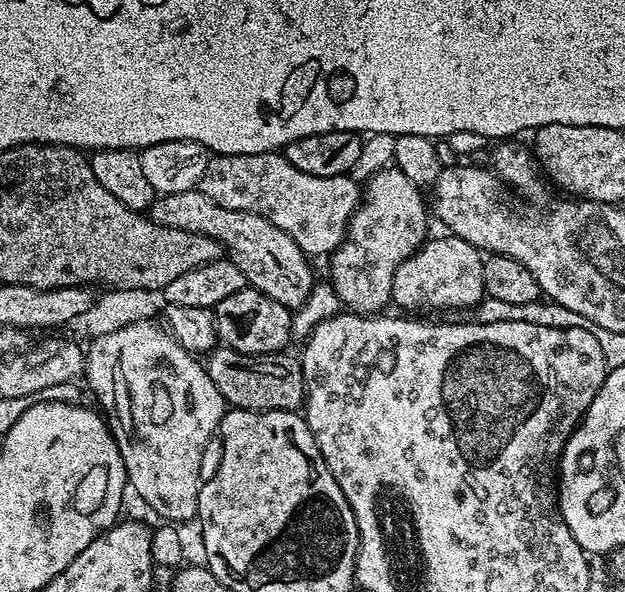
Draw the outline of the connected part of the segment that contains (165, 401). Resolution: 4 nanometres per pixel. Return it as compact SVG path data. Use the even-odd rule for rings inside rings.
M148 320L127 324L126 327L119 328L118 331L111 332L109 335L101 335L93 338L85 350L85 373L84 381L89 381L89 386L93 389L93 394L97 397L96 405L103 411L104 417L111 423L113 439L117 441L119 452L123 456L125 465L125 477L128 485L158 514L161 520L166 523L178 524L189 519L196 519L197 516L197 493L201 491L203 473L201 474L201 461L205 458L205 449L209 446L209 441L214 441L218 433L221 418L225 415L227 403L219 389L212 383L211 376L208 375L206 367L194 355L189 354L184 348L169 335L168 329L160 321Z

